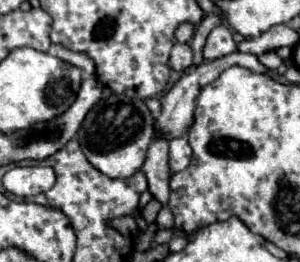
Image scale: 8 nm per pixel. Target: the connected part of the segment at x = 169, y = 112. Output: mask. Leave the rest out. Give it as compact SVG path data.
M234 52L234 54L228 54L228 56L224 56L224 58L212 60L212 62L202 62L200 66L190 68L190 70L184 72L184 74L180 76L180 80L162 96L162 100L160 100L160 102L162 102L162 112L160 112L160 116L154 120L156 134L164 134L168 140L184 136L184 134L188 132L188 128L192 126L192 122L194 122L194 106L196 106L196 98L198 98L200 90L202 90L206 84L214 82L226 68L230 68L230 66L234 66L234 64L236 64L236 66L244 66L244 68L248 68L248 70L252 70L252 72L260 72L260 74L266 72L266 68L258 62L258 58L256 58L254 54L244 54L244 52Z

